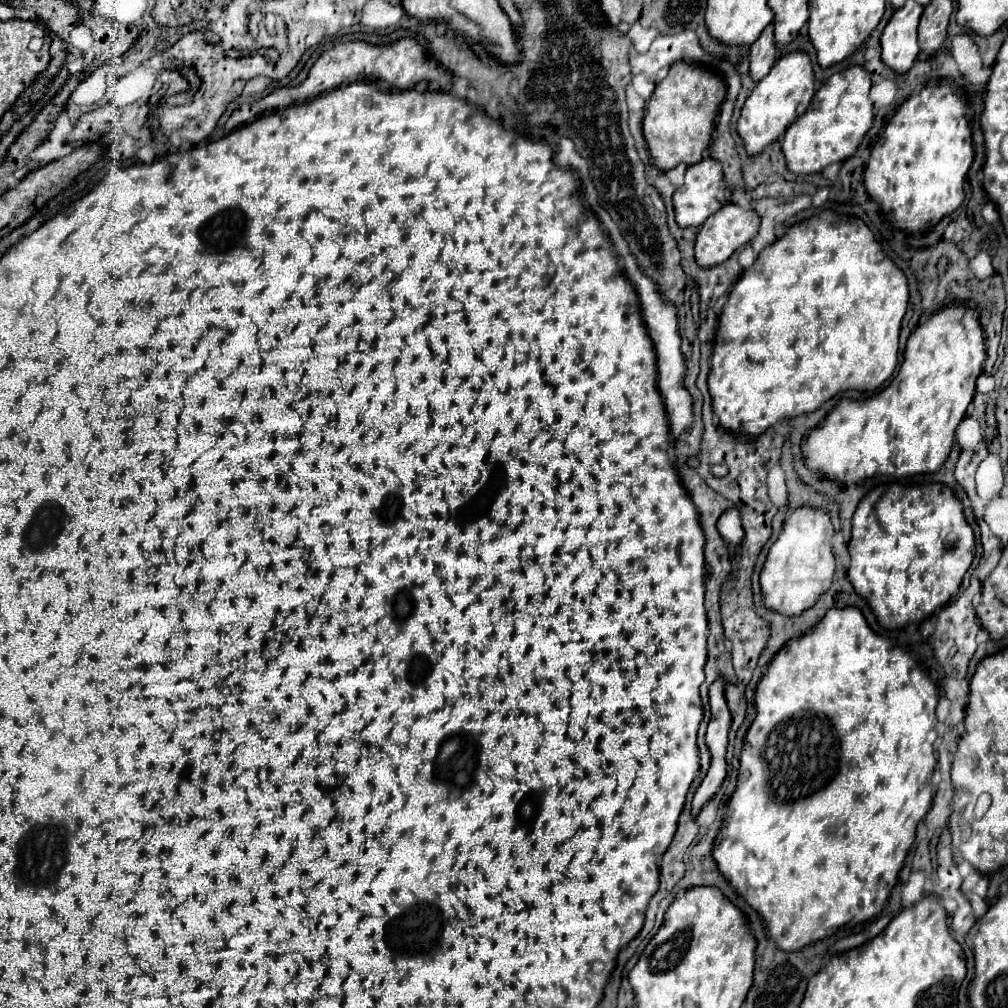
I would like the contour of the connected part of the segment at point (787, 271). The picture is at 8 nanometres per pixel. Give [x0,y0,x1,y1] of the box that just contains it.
[708,210,908,435]

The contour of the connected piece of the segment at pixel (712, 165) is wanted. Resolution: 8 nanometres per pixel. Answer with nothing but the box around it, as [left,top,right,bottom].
[674,157,730,227]

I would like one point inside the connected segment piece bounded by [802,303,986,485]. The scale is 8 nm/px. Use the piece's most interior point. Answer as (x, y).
(909, 427)

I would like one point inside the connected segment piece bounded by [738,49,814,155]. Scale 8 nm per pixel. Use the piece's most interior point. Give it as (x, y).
(786, 91)

